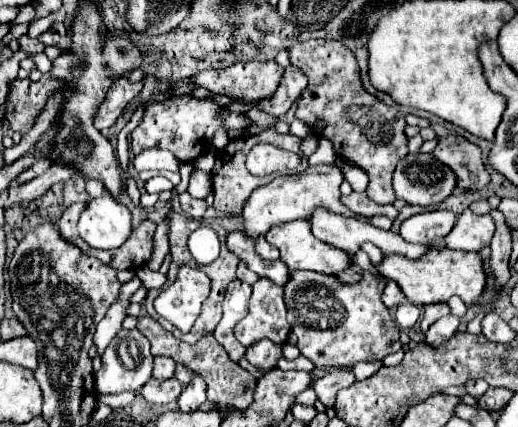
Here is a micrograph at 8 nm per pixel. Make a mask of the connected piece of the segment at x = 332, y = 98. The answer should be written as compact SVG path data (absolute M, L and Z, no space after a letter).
M308 40L308 42L294 44L290 48L290 62L308 76L308 86L302 92L302 98L298 102L296 118L304 120L314 130L316 136L324 136L324 138L332 140L336 156L350 160L352 164L356 164L358 168L362 168L368 174L370 184L368 184L366 194L374 202L392 204L396 200L394 190L392 190L392 166L396 166L396 162L400 162L400 158L404 158L408 154L406 136L404 136L404 126L406 126L404 118L398 114L396 108L384 104L378 96L366 92L366 88L362 86L362 80L360 80L360 66L356 62L356 56L342 42Z

